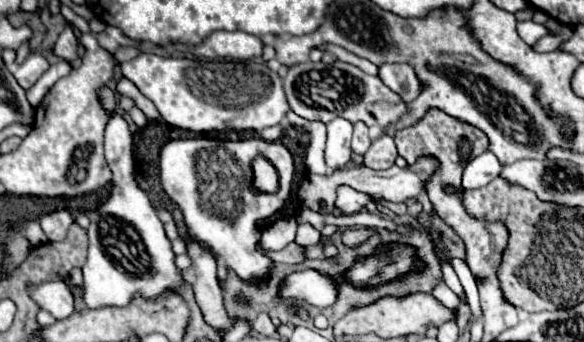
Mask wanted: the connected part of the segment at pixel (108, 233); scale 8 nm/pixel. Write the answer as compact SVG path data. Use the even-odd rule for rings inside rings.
M108 87L100 89L102 105L114 111L106 127L106 163L112 171L110 193L94 209L88 211L88 261L82 267L84 273L84 301L88 307L98 309L106 305L128 305L134 293L144 297L158 297L164 289L176 289L184 279L180 269L174 265L174 253L157 211L152 207L148 195L138 187L134 153L132 153L132 133L128 123L116 113L114 93Z

